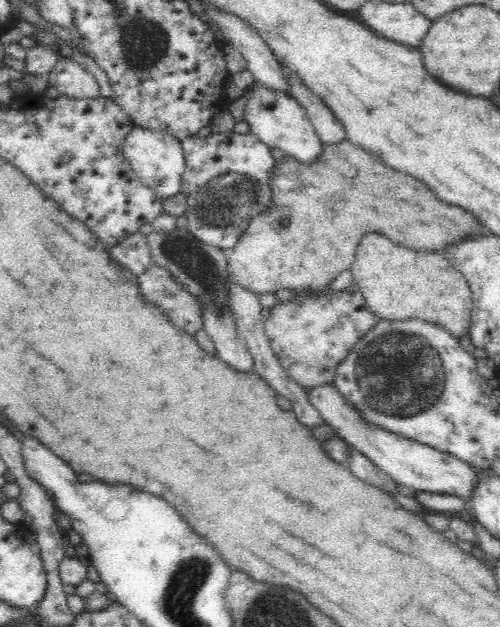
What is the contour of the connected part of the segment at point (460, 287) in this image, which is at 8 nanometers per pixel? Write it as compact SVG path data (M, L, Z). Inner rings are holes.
M368 233L358 245L352 273L354 273L354 284L362 291L366 307L380 320L423 319L426 323L438 323L458 340L462 335L467 335L473 307L471 291L468 281L452 267L450 262L446 261L444 255L404 249L404 247L390 243L384 235Z

